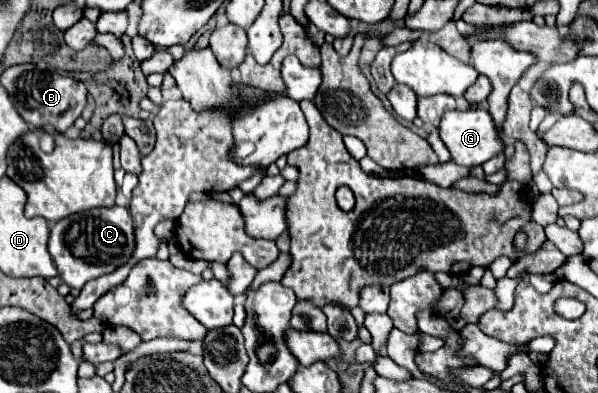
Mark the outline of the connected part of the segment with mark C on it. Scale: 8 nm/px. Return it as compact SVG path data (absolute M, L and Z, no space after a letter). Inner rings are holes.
M123 206L93 208L87 212L71 214L55 222L49 236L49 252L57 270L61 272L61 280L75 290L81 290L85 282L109 274L129 262L129 258L133 256L133 246L133 218Z

